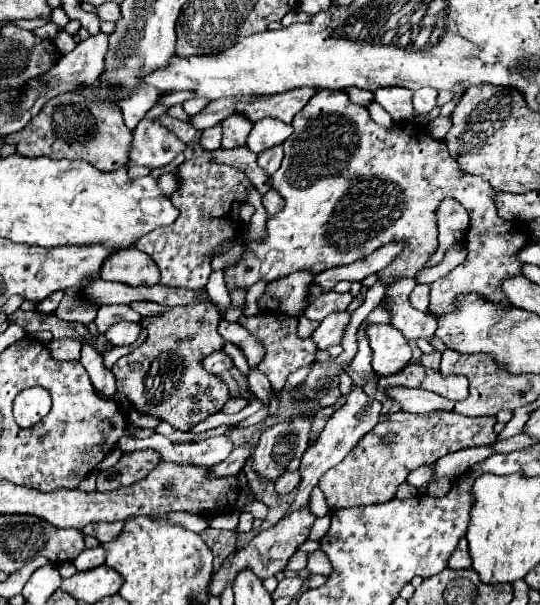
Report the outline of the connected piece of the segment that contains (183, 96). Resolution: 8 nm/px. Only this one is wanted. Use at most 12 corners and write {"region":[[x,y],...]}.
{"region":[[173,92],[159,100],[159,104],[175,106],[193,98],[189,92]]}

